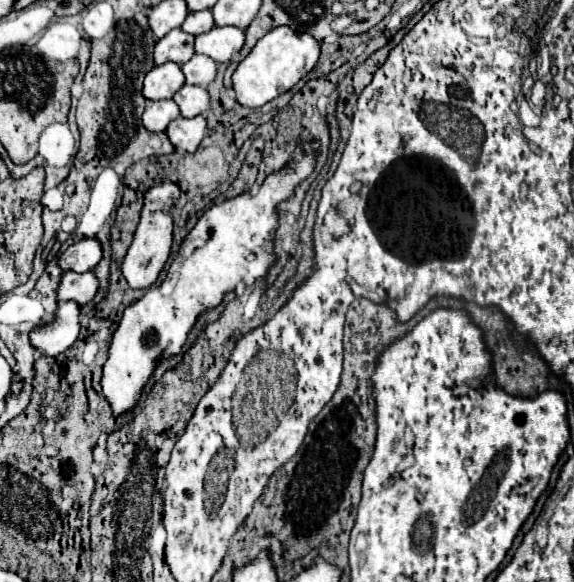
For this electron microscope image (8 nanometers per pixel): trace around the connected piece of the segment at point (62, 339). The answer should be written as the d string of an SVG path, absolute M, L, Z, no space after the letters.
M72 301L58 303L52 323L30 331L32 345L48 357L56 357L74 345L80 331L80 307Z

